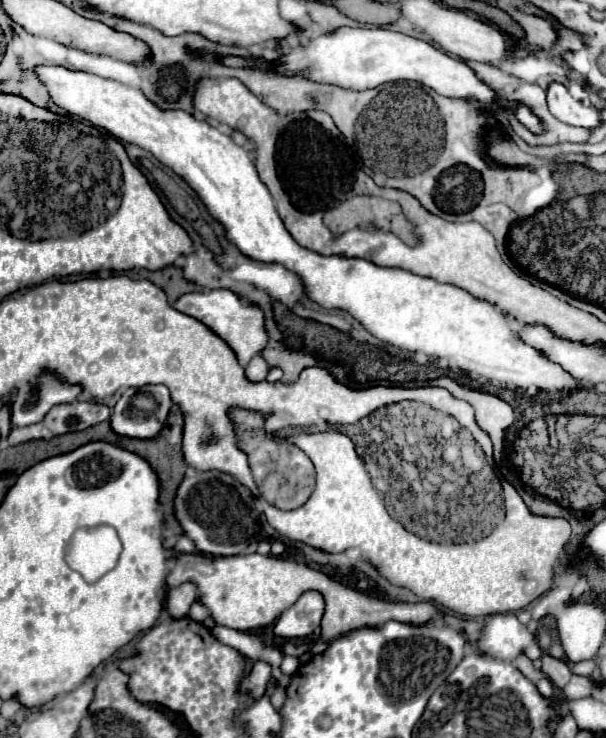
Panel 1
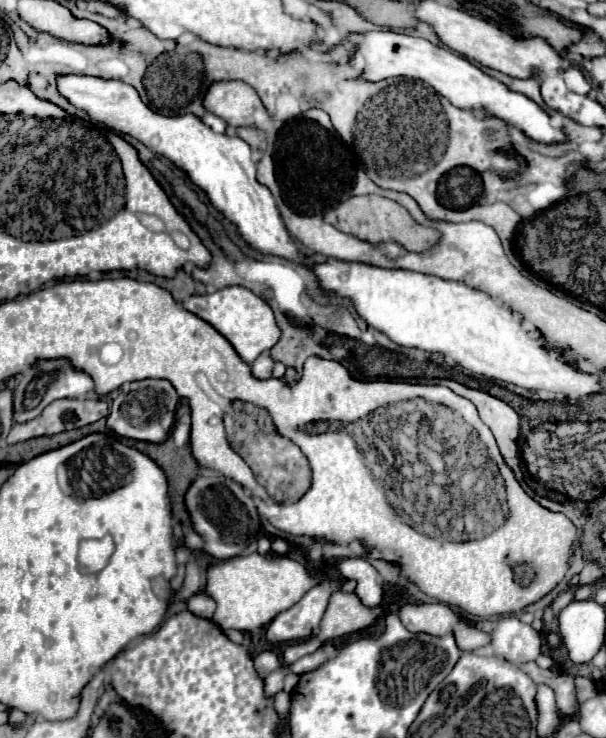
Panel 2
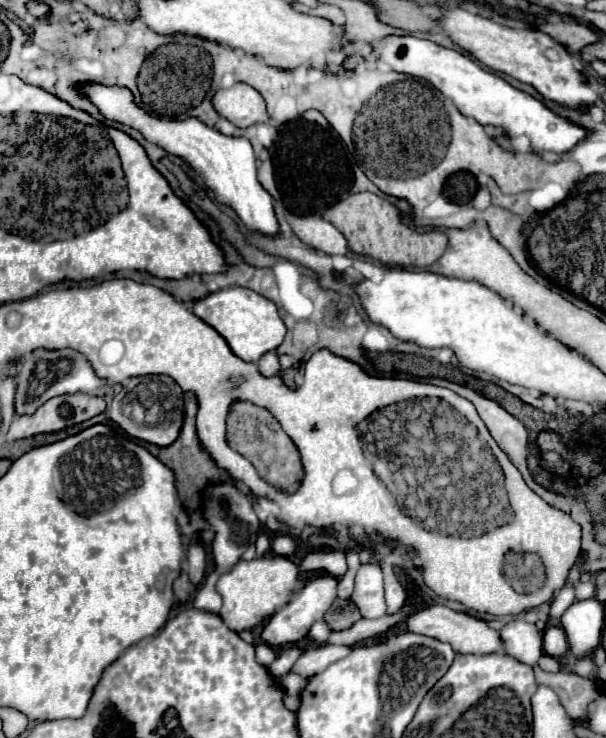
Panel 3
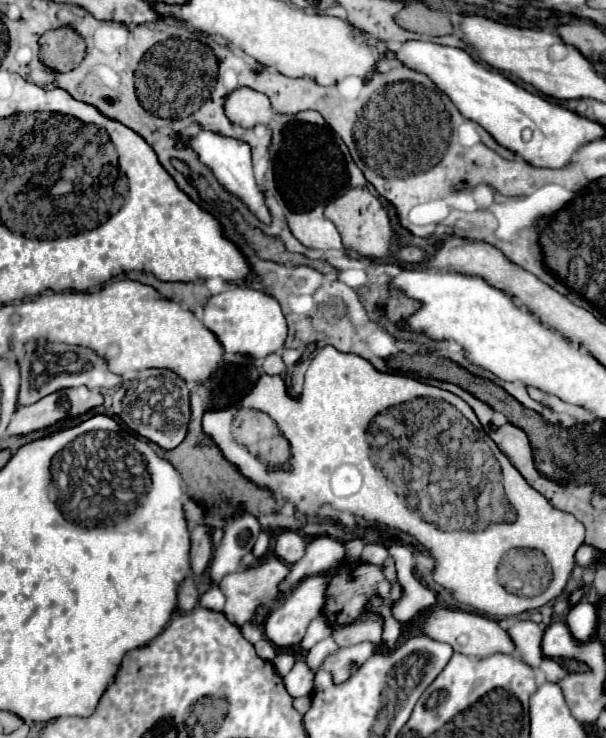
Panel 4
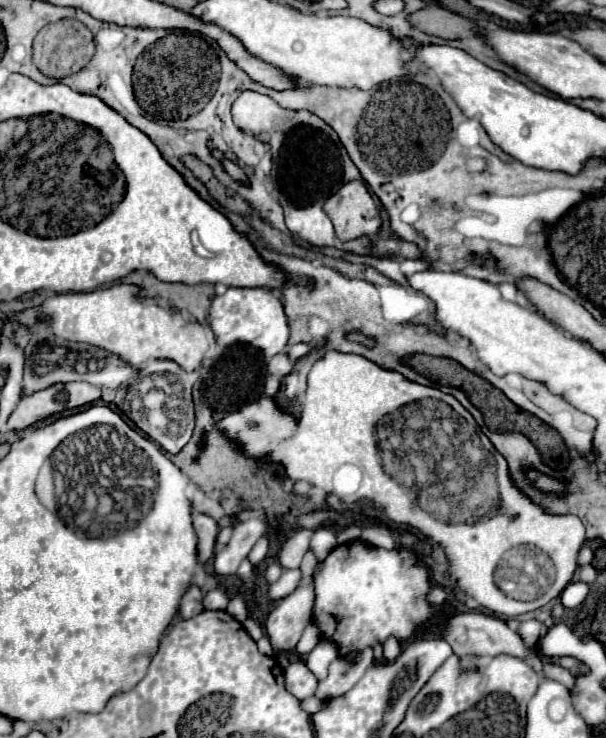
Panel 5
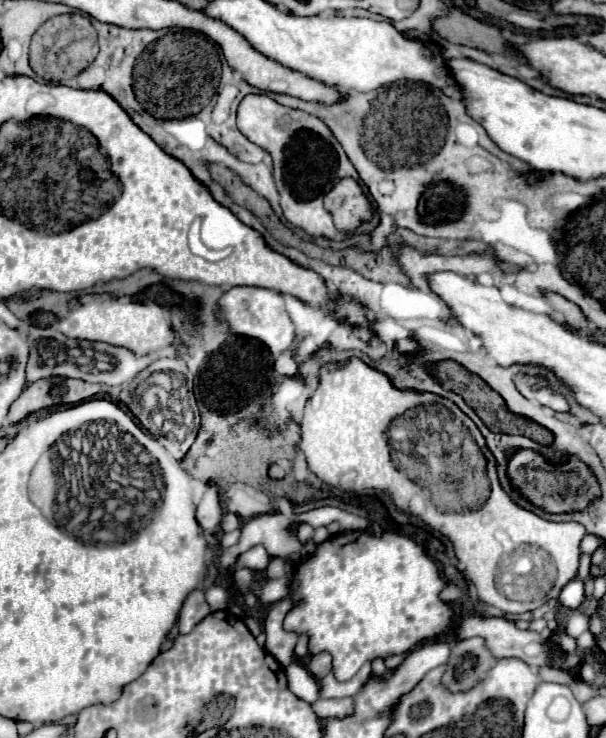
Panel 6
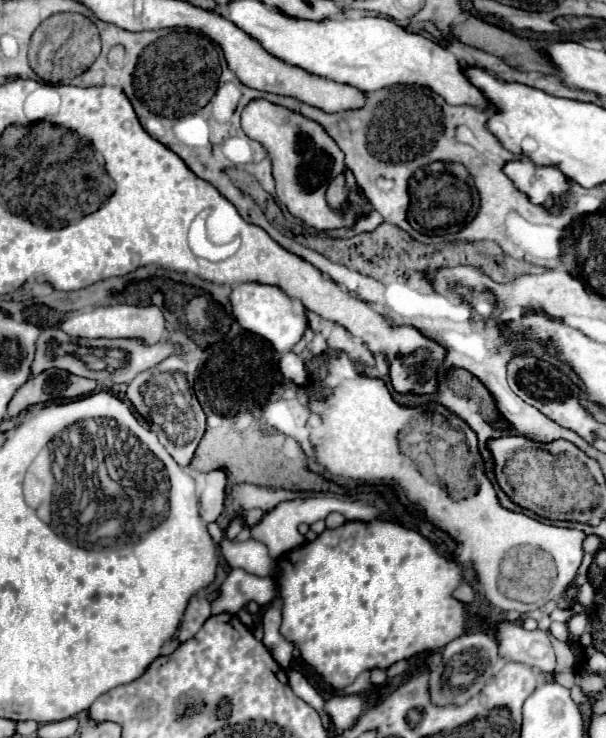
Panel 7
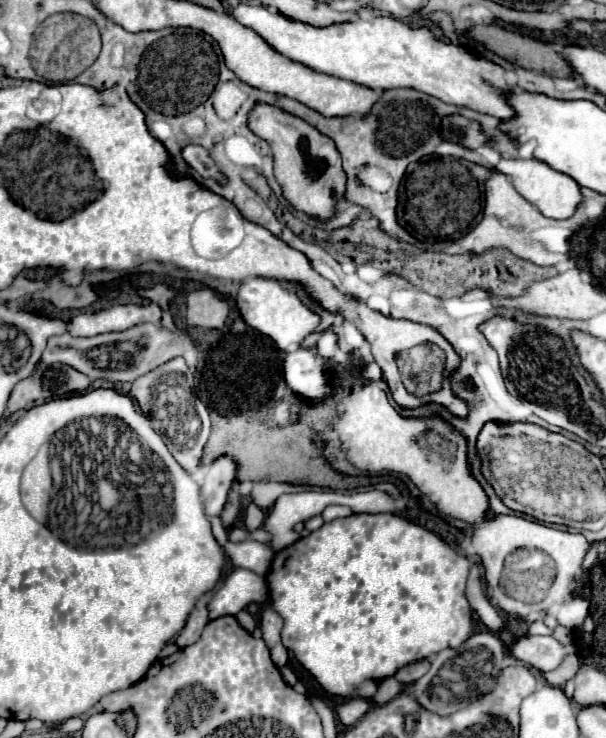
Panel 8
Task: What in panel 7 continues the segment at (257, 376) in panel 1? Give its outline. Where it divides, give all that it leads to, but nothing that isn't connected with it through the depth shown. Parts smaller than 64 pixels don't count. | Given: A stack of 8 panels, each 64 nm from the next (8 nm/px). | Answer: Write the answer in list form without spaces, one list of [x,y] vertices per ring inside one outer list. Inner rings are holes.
[[[294,352],[284,354],[280,358],[278,366],[280,366],[280,372],[282,372],[284,378],[288,378],[294,384],[300,384],[300,386],[308,384],[308,368],[306,368],[306,362],[298,354],[294,354]]]

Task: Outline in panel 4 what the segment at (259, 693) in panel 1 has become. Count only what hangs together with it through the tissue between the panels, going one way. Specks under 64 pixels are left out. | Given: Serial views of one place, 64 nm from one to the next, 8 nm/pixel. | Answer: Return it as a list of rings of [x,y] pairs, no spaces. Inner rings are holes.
[[[262,638],[260,642],[256,642],[254,646],[256,646],[256,654],[258,654],[262,660],[272,660],[272,658],[276,656],[276,648],[274,648],[266,638]]]

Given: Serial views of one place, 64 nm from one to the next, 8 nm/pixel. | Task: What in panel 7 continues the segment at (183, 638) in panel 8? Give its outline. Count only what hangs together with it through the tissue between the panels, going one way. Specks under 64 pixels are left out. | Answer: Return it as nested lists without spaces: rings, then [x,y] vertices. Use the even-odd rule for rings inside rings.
[[[192,596],[190,602],[188,602],[188,608],[184,612],[184,618],[180,622],[180,628],[178,628],[178,640],[184,642],[184,640],[190,640],[200,628],[202,624],[212,616],[210,612],[210,602],[202,596]]]

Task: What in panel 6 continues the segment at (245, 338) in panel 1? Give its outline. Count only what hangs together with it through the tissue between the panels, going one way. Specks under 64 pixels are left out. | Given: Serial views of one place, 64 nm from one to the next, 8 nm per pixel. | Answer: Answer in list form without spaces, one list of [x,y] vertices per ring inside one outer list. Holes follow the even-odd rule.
[[[236,286],[230,288],[216,304],[218,304],[216,320],[220,322],[222,316],[226,320],[224,324],[228,326],[230,334],[248,336],[262,342],[264,346],[268,346],[272,356],[290,350],[292,340],[296,336],[296,328],[284,308],[284,298],[280,292],[268,288],[254,288],[254,286]]]

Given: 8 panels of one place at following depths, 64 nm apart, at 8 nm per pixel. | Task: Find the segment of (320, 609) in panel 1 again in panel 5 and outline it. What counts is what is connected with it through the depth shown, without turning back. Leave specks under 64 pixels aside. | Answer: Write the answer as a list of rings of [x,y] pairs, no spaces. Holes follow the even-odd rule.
[[[308,550],[302,564],[300,588],[276,602],[276,608],[266,618],[266,634],[276,652],[296,648],[306,624],[312,622],[314,610],[314,554]]]

